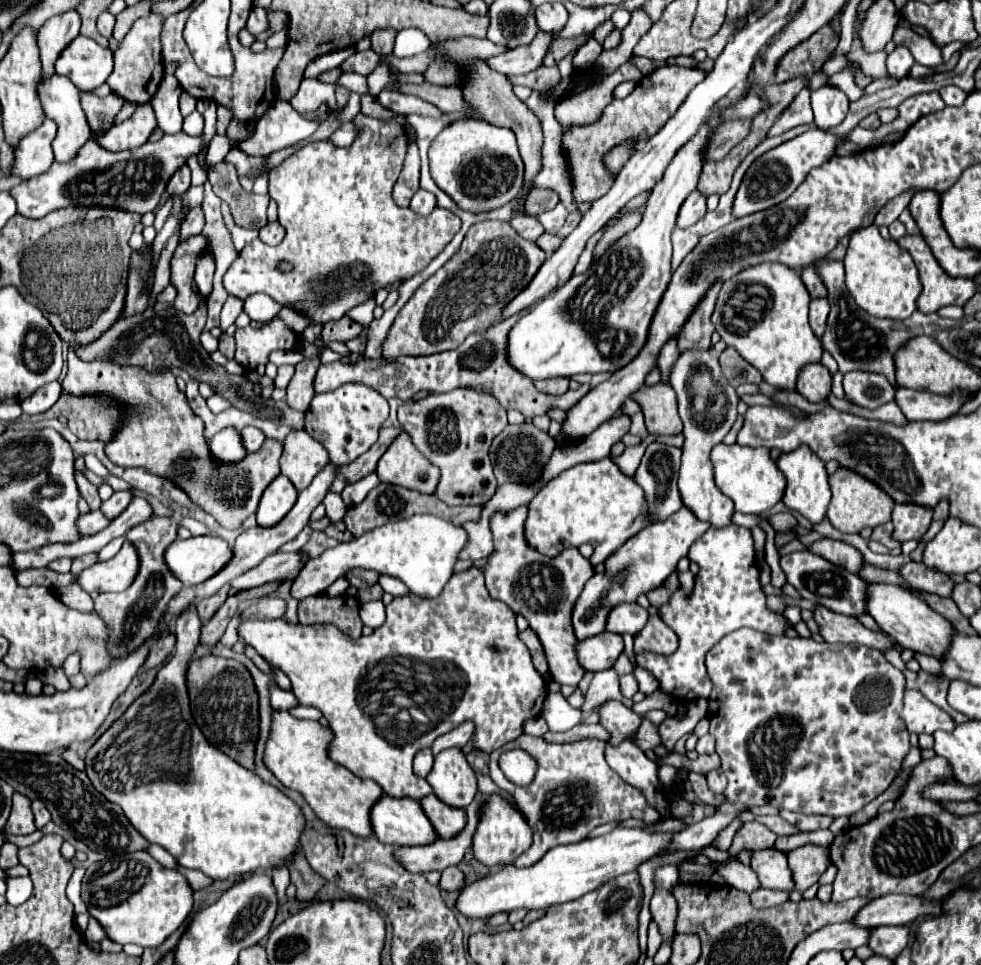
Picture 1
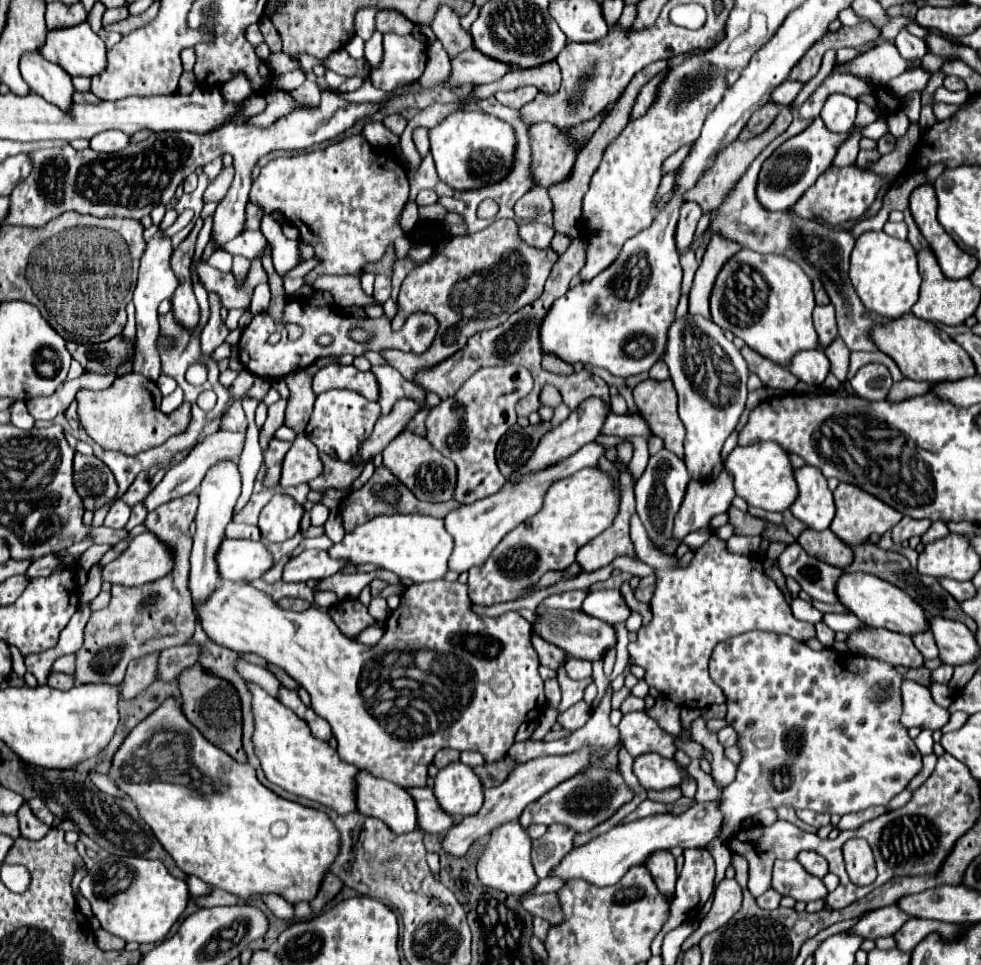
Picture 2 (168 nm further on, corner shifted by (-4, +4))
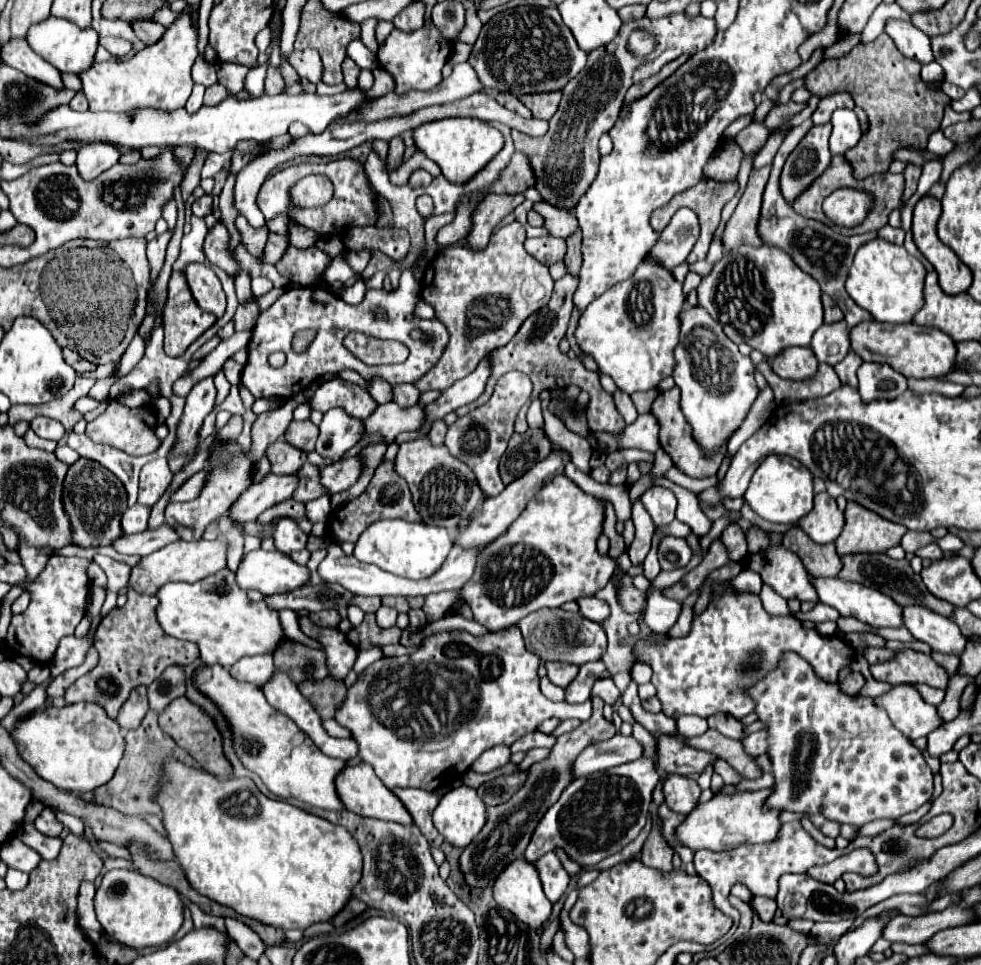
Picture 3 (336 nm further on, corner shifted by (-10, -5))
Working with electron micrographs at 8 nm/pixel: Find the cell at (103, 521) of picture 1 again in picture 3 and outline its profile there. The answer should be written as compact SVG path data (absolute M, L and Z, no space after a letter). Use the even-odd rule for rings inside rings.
M142 504L130 506L130 508L124 512L124 516L122 516L122 528L124 528L124 534L144 532L144 530L148 528L150 512L152 512L150 506L142 506Z

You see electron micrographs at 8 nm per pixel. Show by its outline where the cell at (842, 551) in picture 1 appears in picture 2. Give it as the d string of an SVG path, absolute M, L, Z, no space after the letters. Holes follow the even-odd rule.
M806 529L798 543L804 547L806 553L810 553L816 559L822 559L824 563L830 563L834 567L846 569L854 561L854 551L850 545L846 545L842 539L838 539L830 529L814 531Z

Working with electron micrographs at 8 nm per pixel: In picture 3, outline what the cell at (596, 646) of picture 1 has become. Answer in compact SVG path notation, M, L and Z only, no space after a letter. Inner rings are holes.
M542 608L520 620L518 628L522 630L526 648L536 654L542 662L568 662L568 664L586 664L600 660L606 652L606 632L598 622L592 622L580 614L564 612L562 608Z

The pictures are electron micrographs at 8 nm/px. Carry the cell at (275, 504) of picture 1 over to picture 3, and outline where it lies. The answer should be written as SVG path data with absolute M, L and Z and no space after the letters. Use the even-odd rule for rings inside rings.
M282 518L282 520L276 524L274 544L276 544L276 548L278 548L280 552L292 554L292 552L296 552L296 550L304 550L304 548L306 548L306 540L308 540L308 534L302 532L292 518Z

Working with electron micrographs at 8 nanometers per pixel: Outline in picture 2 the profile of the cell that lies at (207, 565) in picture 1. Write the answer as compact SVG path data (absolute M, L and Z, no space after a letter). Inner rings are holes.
M224 539L218 547L218 575L230 581L252 581L270 569L272 557L260 541Z

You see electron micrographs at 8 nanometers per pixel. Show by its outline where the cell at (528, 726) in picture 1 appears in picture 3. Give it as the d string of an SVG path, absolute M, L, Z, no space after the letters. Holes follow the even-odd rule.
M503 744L496 745L482 753L482 756L472 764L472 770L486 774L508 764L508 758L510 758L510 748Z

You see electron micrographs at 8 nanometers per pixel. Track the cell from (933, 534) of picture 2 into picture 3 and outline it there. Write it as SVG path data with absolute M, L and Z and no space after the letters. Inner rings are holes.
M928 544L928 546L918 550L918 556L928 558L928 560L942 560L942 550L938 544Z

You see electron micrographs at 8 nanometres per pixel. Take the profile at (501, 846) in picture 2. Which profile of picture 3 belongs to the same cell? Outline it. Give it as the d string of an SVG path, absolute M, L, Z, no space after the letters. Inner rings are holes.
M514 860L508 868L504 868L504 872L496 878L494 886L494 900L500 908L508 910L514 918L518 918L520 922L524 922L528 928L542 928L552 912L552 902L544 896L544 890L542 890L542 884L540 884L540 878L538 878L538 872L534 868L534 864L528 864L526 860Z

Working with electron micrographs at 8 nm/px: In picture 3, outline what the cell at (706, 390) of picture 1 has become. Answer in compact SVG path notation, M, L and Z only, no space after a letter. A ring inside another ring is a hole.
M686 308L680 312L680 344L676 346L674 380L682 390L682 412L694 428L696 442L706 450L718 450L748 416L758 386L754 380L754 364L738 352L738 346L722 332L722 326L702 308Z

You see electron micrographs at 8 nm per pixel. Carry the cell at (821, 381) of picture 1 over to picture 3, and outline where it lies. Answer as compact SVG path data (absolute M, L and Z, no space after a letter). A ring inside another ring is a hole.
M788 348L788 352L770 358L768 364L780 378L788 380L806 380L818 368L818 360L810 348Z

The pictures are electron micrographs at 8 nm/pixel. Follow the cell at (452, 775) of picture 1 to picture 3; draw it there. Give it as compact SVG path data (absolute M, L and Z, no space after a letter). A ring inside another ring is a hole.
M460 786L460 788L446 792L434 810L436 830L444 836L444 842L448 842L456 848L466 848L478 836L484 822L486 822L486 806L480 800L480 796L476 794L476 790L468 788L468 786Z

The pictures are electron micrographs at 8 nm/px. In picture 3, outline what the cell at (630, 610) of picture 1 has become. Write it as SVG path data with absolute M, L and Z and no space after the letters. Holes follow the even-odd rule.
M584 596L580 600L576 600L580 614L588 620L596 620L596 622L604 622L608 618L608 604L604 600L598 600L596 596Z

